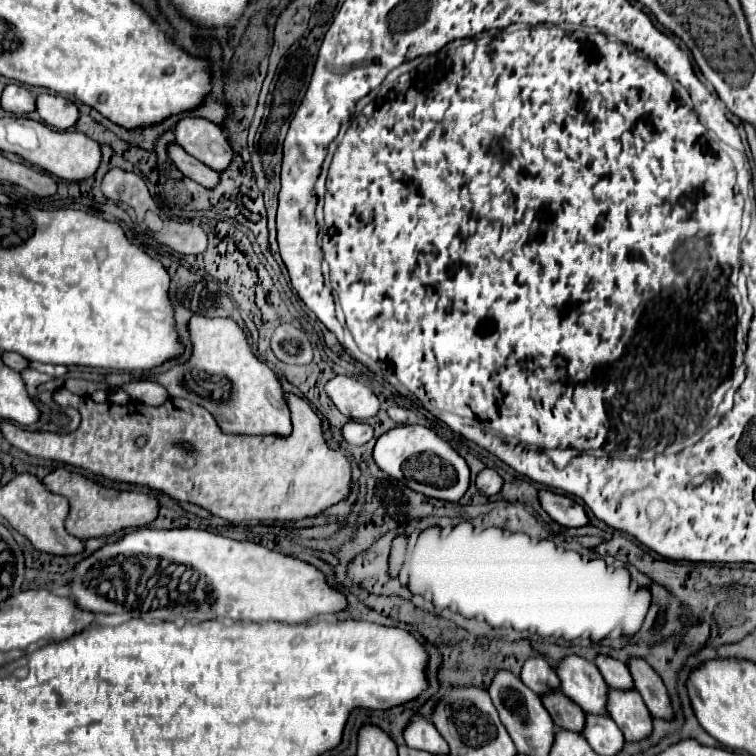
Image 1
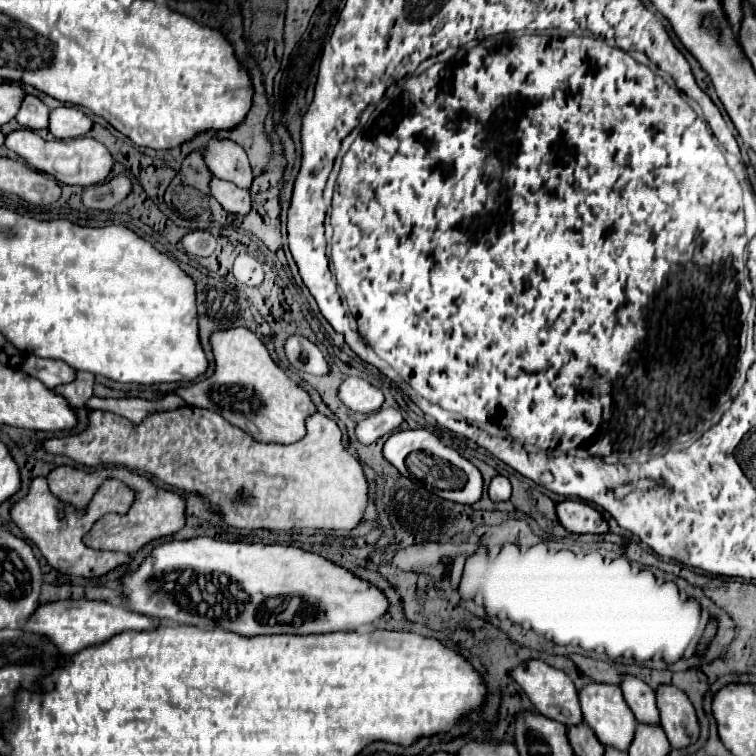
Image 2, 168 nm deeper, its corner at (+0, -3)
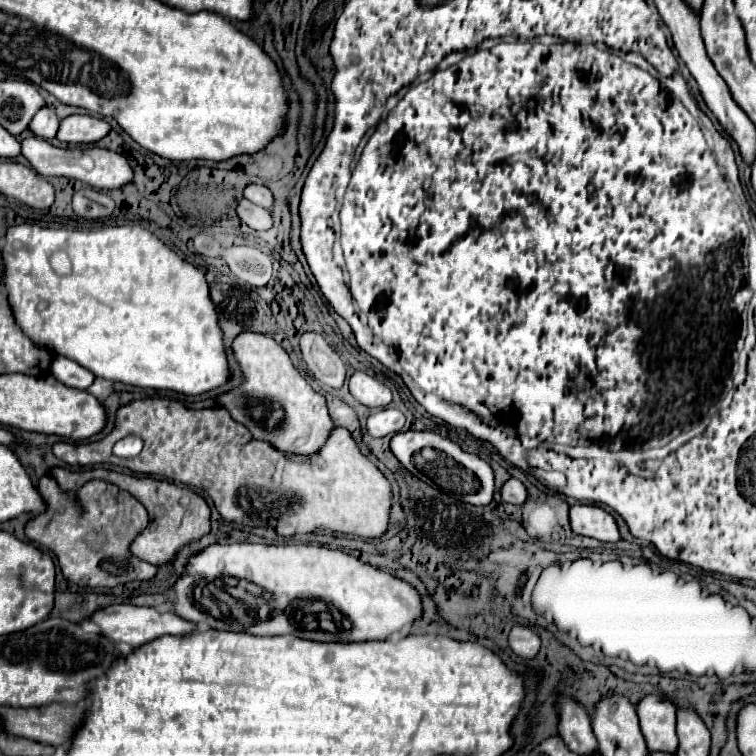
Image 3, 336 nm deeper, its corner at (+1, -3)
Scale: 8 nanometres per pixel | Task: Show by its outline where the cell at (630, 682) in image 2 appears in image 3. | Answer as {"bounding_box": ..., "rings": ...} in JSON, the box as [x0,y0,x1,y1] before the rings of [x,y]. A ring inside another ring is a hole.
{"bounding_box":[637,694,679,754],"rings":[[[651,694],[637,704],[637,714],[649,750],[667,750],[669,754],[675,754],[675,748],[679,746],[675,734],[677,706],[673,712],[673,704],[667,698]]]}

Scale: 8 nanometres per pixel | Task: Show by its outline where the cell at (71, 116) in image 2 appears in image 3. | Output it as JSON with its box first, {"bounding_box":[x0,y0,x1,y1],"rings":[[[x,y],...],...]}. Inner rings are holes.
{"bounding_box":[57,114,111,144],"rings":[[[75,114],[61,122],[57,140],[65,144],[93,144],[105,138],[109,132],[111,132],[111,126],[103,118]]]}

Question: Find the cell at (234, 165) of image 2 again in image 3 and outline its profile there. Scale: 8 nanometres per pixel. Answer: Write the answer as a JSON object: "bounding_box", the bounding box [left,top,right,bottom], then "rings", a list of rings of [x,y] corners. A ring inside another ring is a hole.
{"bounding_box":[243,184,273,212],"rings":[[[251,184],[251,186],[245,188],[243,194],[253,204],[257,204],[257,206],[261,206],[261,208],[265,208],[265,210],[271,212],[271,208],[273,208],[273,194],[271,194],[271,190],[267,186],[255,186],[255,184]]]}

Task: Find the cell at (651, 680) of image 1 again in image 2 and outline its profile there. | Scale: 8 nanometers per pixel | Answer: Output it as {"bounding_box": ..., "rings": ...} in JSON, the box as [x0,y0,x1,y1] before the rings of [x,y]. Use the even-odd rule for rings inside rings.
{"bounding_box":[656,684,698,748],"rings":[[[670,684],[656,688],[656,704],[660,712],[660,726],[664,728],[674,748],[684,748],[698,740],[698,720],[688,696]]]}

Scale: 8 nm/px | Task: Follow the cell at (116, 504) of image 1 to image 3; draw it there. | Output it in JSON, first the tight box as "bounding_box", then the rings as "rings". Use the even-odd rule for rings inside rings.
{"bounding_box":[51,468,211,566],"rings":[[[53,468],[51,474],[53,474],[53,478],[59,482],[59,486],[65,492],[75,492],[85,482],[101,478],[105,482],[119,484],[119,488],[135,494],[139,498],[139,502],[149,510],[151,524],[131,544],[131,552],[137,558],[141,558],[141,560],[145,560],[149,564],[161,566],[161,564],[171,562],[173,556],[183,546],[187,546],[187,544],[203,538],[211,530],[211,510],[209,510],[205,498],[199,496],[195,490],[191,490],[187,486],[177,486],[177,484],[171,484],[171,482],[165,482],[165,480],[155,480],[155,478],[137,478],[137,476],[119,474],[119,472],[113,472],[113,470],[105,470],[105,468],[95,468],[95,470],[85,470],[85,472],[73,472],[73,470],[65,470],[65,468]]]}

